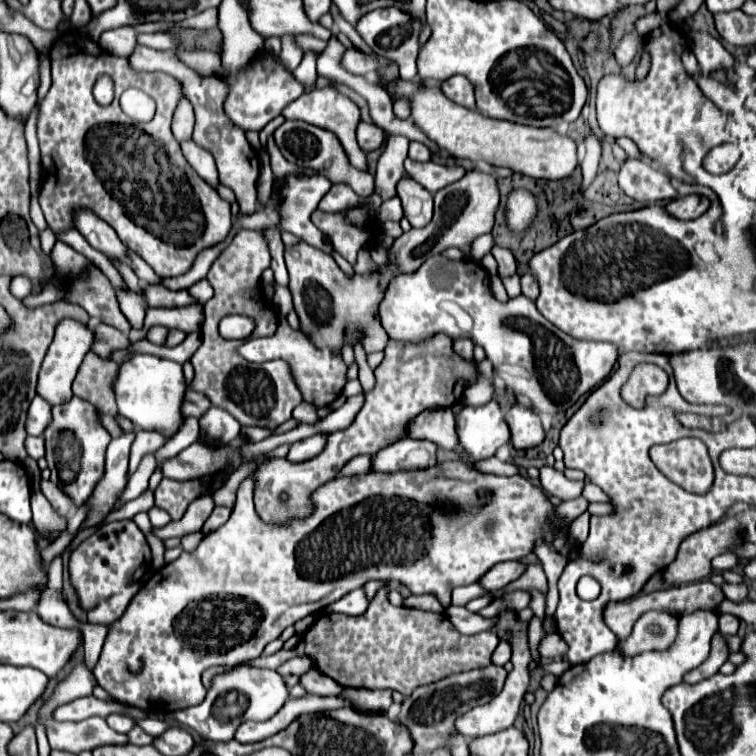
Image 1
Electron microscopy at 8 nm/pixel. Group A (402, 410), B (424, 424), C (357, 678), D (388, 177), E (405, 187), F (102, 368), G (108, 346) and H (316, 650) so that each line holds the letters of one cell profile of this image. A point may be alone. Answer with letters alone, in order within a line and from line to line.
A
B
C H
D
E
F
G

